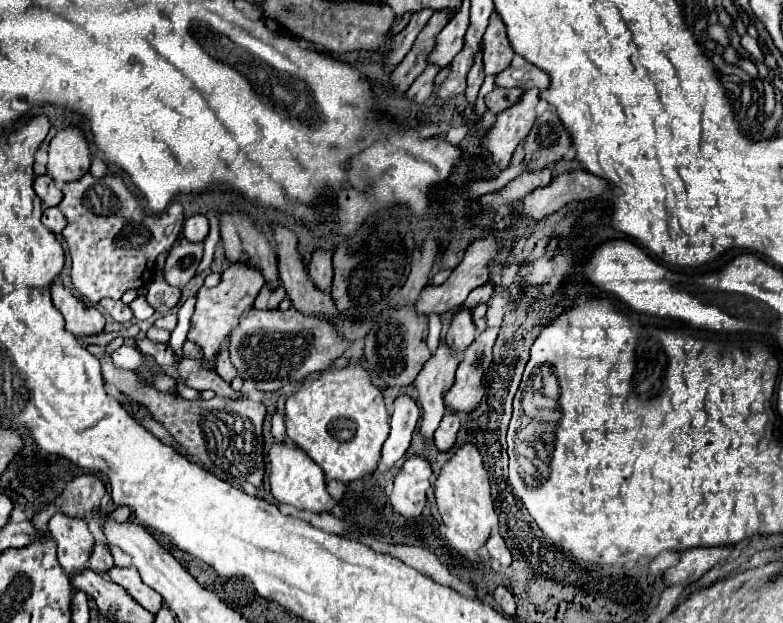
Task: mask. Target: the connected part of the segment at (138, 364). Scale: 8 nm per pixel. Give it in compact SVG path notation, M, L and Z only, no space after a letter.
M122 345L110 357L112 357L112 361L114 361L116 367L130 369L130 371L136 371L136 373L138 373L138 369L142 369L142 355L138 355L138 351L134 347Z

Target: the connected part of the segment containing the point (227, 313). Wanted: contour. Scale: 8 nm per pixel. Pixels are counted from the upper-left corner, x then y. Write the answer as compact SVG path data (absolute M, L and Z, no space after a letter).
M232 263L224 273L218 287L202 287L198 291L198 303L192 315L192 327L188 331L188 339L198 343L204 351L204 363L208 367L214 367L214 357L222 345L226 345L226 335L238 325L238 317L254 307L254 299L260 293L264 285L264 277L260 269L248 265L248 263Z

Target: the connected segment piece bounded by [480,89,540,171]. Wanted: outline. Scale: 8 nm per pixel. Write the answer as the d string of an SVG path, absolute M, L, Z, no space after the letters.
M530 89L522 95L522 99L500 113L496 123L486 131L480 145L490 153L492 163L504 171L510 165L510 159L516 147L526 139L534 121L536 121L536 103L538 103L538 89Z

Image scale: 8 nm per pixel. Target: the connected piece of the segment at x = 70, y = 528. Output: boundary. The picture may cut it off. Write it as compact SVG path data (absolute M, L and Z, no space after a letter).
M54 513L48 521L48 529L58 545L58 561L68 575L74 575L88 567L94 537L84 519Z

